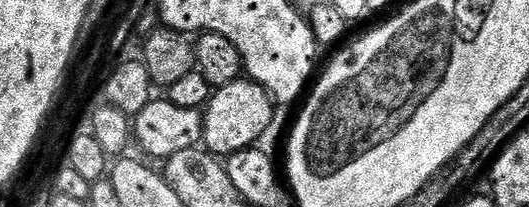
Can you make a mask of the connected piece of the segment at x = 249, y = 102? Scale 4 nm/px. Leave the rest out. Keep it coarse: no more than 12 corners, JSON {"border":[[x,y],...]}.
{"border":[[240,78],[214,89],[202,147],[226,158],[258,145],[271,95]]}

